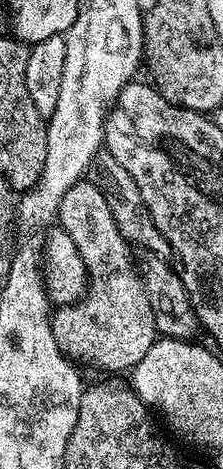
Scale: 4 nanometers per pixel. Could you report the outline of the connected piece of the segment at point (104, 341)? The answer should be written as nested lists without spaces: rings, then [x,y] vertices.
[[[79,180],[74,186],[70,186],[70,190],[66,190],[66,194],[62,194],[58,213],[61,221],[68,220],[66,231],[74,238],[78,254],[82,254],[82,262],[88,271],[88,290],[77,304],[66,304],[52,312],[52,333],[69,360],[92,360],[96,368],[127,373],[138,362],[142,362],[142,358],[146,358],[146,350],[156,344],[158,333],[154,310],[150,306],[148,292],[144,289],[144,277],[138,271],[137,261],[132,261],[133,249],[122,238],[118,222],[114,222],[113,205],[104,197],[103,190],[98,185],[91,184],[90,180]]]

